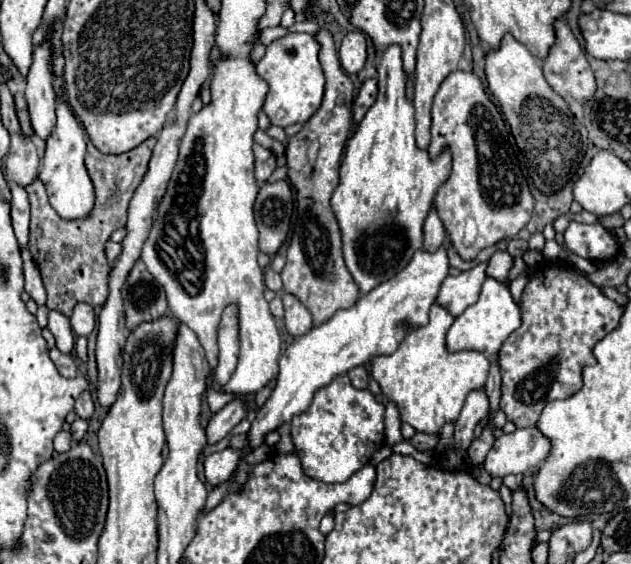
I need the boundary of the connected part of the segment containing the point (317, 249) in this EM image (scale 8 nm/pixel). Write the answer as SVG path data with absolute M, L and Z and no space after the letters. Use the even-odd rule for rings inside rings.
M321 30L315 40L321 44L321 66L327 78L325 84L325 98L321 108L305 122L303 130L289 138L287 142L287 166L289 166L289 180L297 190L297 228L287 248L287 264L281 272L283 290L297 296L313 316L313 324L319 326L327 322L337 310L351 308L359 300L359 286L355 284L353 276L349 274L343 254L341 254L341 232L331 212L331 194L339 184L339 164L341 154L347 142L347 134L351 130L351 104L353 104L353 82L341 70L337 60L337 50L333 46L333 38L327 30ZM311 138L317 138L321 148L317 154L317 162L311 168L307 160L307 148Z

